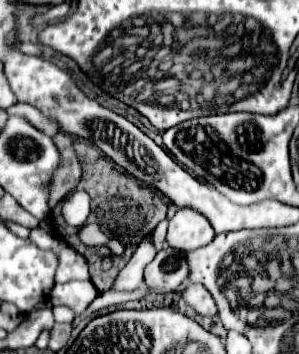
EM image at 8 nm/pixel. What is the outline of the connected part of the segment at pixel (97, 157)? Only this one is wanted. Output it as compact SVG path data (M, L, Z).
M77 137L77 139L73 139L73 147L75 147L77 159L79 159L81 167L83 167L83 177L81 177L79 185L77 185L77 189L83 189L83 191L87 191L91 195L89 221L93 221L93 223L99 221L99 227L101 227L101 231L105 235L115 237L125 245L125 253L121 257L113 259L113 267L107 273L103 273L99 269L99 257L95 257L95 263L89 263L93 285L99 291L107 291L111 287L117 271L129 261L129 257L133 255L137 245L143 241L143 237L147 237L157 227L157 223L165 219L167 203L159 193L151 191L149 187L143 187L135 177L129 177L123 169L119 171L113 161L109 161L105 155L99 153L99 149L95 149L95 145L91 141L85 141L85 139Z

